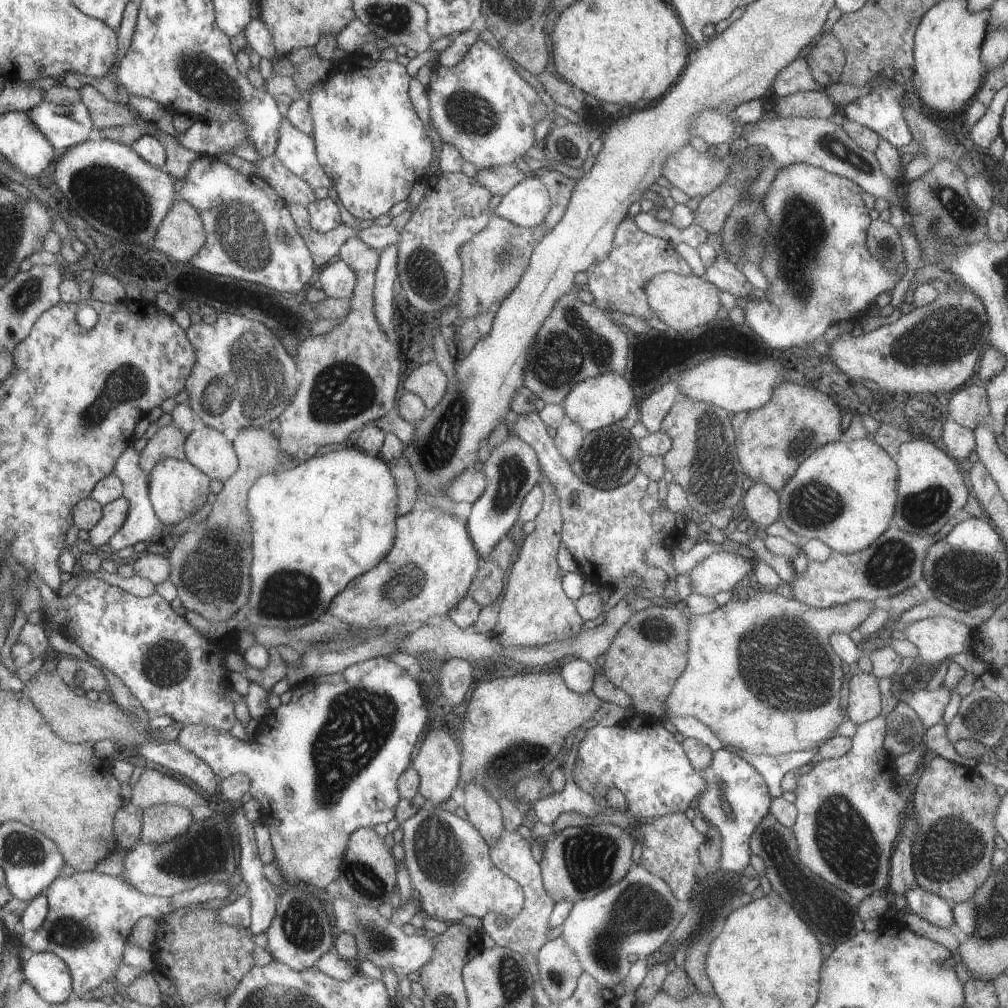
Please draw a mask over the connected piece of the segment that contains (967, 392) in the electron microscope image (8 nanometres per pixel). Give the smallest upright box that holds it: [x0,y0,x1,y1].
[945,384,993,431]

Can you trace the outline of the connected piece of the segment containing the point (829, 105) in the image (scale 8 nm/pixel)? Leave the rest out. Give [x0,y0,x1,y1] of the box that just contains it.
[774,91,834,119]

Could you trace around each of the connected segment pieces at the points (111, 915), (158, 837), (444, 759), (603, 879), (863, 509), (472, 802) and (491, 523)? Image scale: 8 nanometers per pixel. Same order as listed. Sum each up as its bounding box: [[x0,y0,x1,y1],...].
[[23,871,242,999],[141,805,194,844],[398,730,462,804],[539,824,635,903],[780,440,898,554],[462,782,505,846],[467,434,542,558]]

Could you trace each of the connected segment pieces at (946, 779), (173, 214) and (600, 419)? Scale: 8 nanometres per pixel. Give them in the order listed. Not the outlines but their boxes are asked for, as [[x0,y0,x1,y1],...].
[[912,755,1001,903],[150,201,207,263],[561,372,634,433]]

